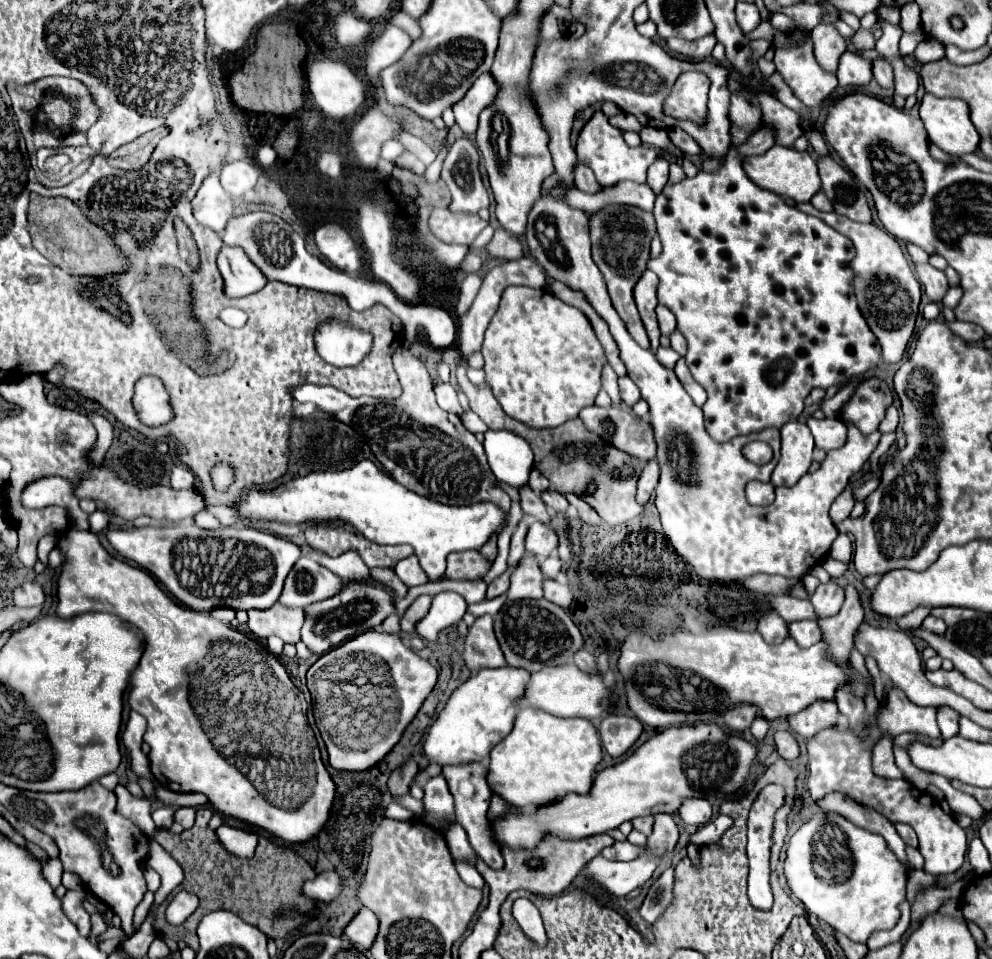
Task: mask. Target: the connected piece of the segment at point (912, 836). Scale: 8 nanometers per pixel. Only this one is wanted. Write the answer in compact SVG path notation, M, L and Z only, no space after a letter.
M896 822L894 824L894 828L896 828L896 832L900 834L900 838L908 844L908 846L918 846L918 840L916 840L916 832L912 830L912 826L908 826L908 824L902 824L902 822Z

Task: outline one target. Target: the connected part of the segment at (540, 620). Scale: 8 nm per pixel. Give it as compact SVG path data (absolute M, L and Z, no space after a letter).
M544 598L506 602L494 618L494 632L508 666L536 672L546 666L572 662L572 656L584 646L584 638L564 608Z

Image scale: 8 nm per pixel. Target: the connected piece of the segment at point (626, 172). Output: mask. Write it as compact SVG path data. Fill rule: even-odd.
M598 110L592 114L592 118L584 124L584 128L580 130L578 138L576 138L576 156L582 164L588 164L596 174L600 184L618 184L620 180L632 180L638 184L646 182L646 170L648 166L660 156L652 146L638 146L638 148L630 148L624 138L622 132L614 126L610 126L608 118Z

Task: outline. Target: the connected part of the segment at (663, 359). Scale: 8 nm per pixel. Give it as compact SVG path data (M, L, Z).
M660 346L660 348L656 350L656 358L660 360L660 364L664 364L666 368L670 368L670 370L672 370L672 368L674 368L674 364L676 364L676 360L678 360L680 356L678 356L672 348L662 348L662 346Z

